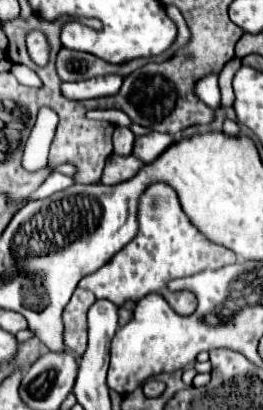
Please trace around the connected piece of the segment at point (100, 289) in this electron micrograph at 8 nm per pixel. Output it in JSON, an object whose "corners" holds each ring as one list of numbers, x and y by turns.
{"corners":[[152,184,140,198,138,212,140,230,136,238,126,244,110,262,106,262,100,270,84,276,80,280,80,288,94,292,96,298,108,298,116,306,156,292,166,296,166,284,174,278,184,278,198,274,202,270,216,270,226,264,236,262,236,254,224,246,212,244,182,212,176,192,166,184]]}

